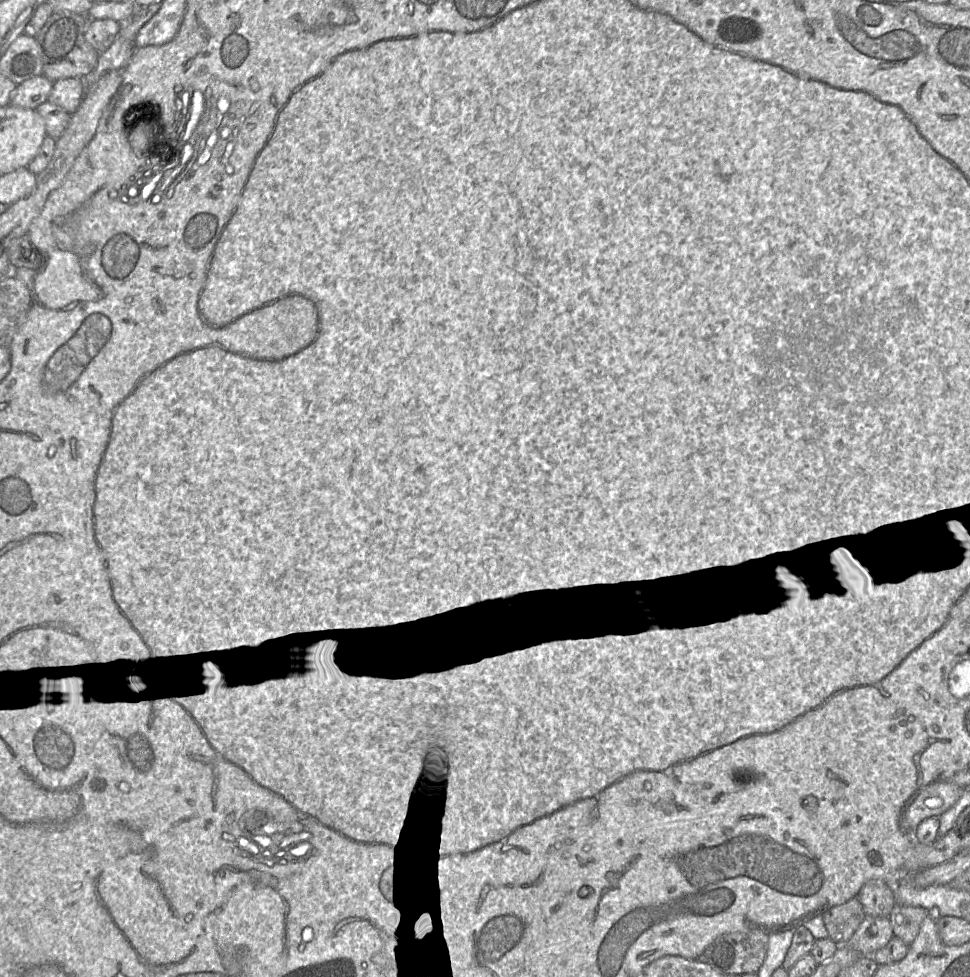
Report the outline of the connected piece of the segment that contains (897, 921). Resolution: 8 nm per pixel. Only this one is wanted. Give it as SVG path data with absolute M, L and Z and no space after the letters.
M896 904L889 916L894 936L910 946L928 914L929 912L921 907Z

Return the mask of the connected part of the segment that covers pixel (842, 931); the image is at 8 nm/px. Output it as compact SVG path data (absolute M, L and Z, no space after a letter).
M857 897L834 906L822 914L828 938L838 946L846 945L866 918L863 906Z

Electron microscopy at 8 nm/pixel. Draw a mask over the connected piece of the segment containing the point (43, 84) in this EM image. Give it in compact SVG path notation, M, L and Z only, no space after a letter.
M38 75L17 85L10 104L27 109L36 109L48 101L53 82L44 75Z

